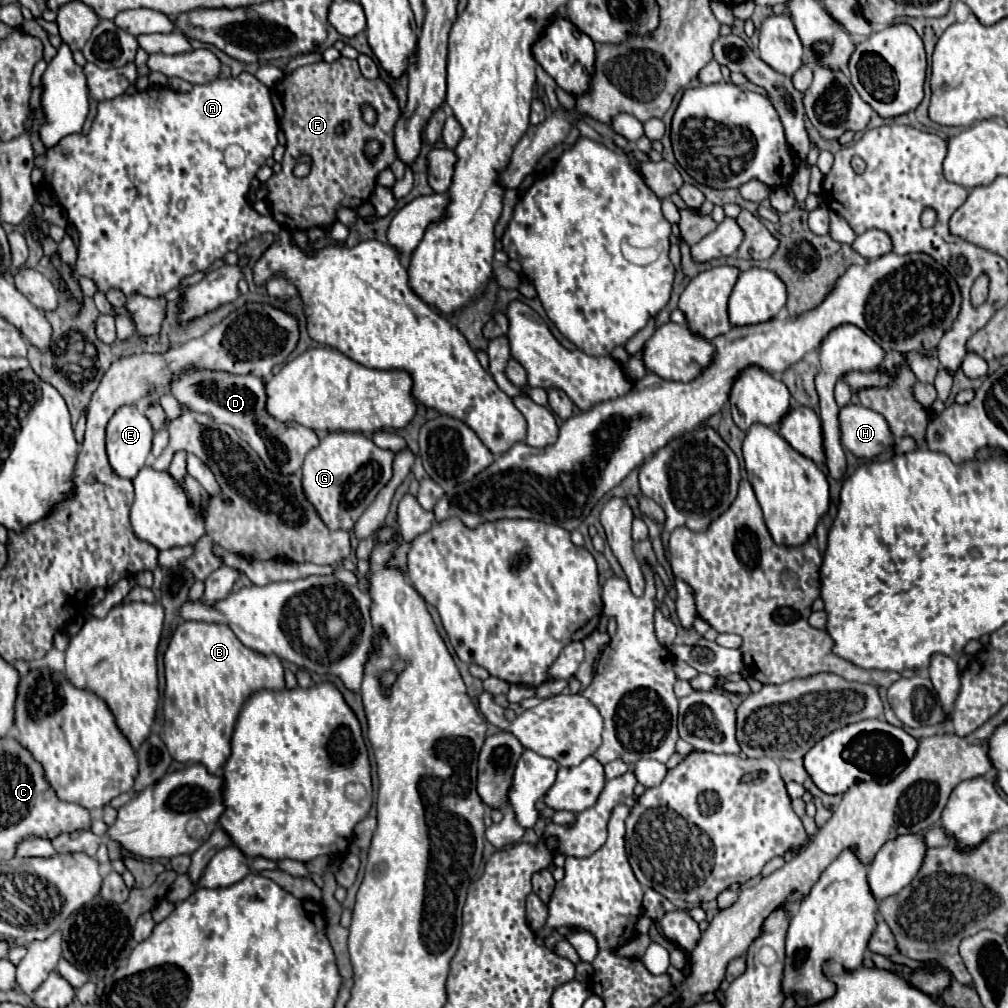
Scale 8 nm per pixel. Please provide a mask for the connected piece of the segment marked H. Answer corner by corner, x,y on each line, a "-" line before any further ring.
848,405
840,409
842,445
856,457
874,459
894,449
894,437
888,429
888,421
880,413
862,407

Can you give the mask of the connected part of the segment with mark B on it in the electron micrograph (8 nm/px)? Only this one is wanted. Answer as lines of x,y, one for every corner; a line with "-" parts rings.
186,621
180,623
172,635
168,651
163,658
166,669
166,691
162,702
160,717
163,729
160,733
170,755
180,763
202,763
208,773
216,773
230,755
230,737
238,713
252,693
260,689
284,689
284,667
276,655
264,657
244,647
228,625
204,623
204,621

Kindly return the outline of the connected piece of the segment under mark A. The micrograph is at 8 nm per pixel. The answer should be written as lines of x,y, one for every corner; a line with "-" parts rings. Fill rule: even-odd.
242,73
238,77
230,77
230,79
216,79
208,85
194,85
192,91
188,93
176,93
168,87
148,87
142,93
132,93
132,95
118,95
114,99
106,99
106,101
98,101
96,107
96,119
92,121
90,133
82,135
82,133
74,133
64,137
56,147
52,149
44,149
42,143
36,137
36,129
42,121
42,113
36,113
34,119
34,127
32,127
32,143
34,143
34,151
36,151
36,165
40,165
44,169
44,179
52,185
58,203
66,209
69,222
78,229
80,233
80,243
78,243
78,261
76,261
76,273
90,277
98,291
108,293
110,289
118,289
124,295
132,295
132,293
140,293
144,297
162,297
168,291
176,289
178,283
198,271
206,271
216,259
222,259
228,251
236,251
242,243
246,243
248,239
272,231
274,235
280,233
280,225
272,219
272,217
264,217
258,215
254,209
250,209
246,195
250,189
250,181
254,179
256,171
264,165
264,161
268,157
272,157
274,147
278,145
278,123
276,123
276,115
272,109
272,101
270,101
270,91
266,85
262,85
254,75
250,73
-
228,145
240,145
240,155
232,157
232,163
224,163
224,151

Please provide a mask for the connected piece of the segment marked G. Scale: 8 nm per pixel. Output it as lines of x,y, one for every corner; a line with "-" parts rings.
348,431
328,433
320,439
320,445
306,455
302,485
308,501
316,507
318,515
330,529
350,531
356,525
376,495
390,483
394,455
394,451
380,449
362,433

